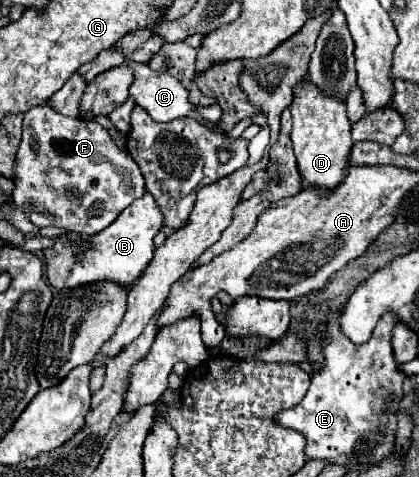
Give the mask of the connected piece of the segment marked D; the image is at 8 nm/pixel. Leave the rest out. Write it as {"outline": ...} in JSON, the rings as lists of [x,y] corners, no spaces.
{"outline":[[[309,78],[297,86],[297,98],[293,98],[291,106],[293,114],[293,130],[291,140],[299,164],[299,172],[303,178],[303,188],[335,188],[347,168],[347,158],[353,146],[351,140],[351,122],[347,118],[345,102],[337,102],[337,98],[325,98]]]}

